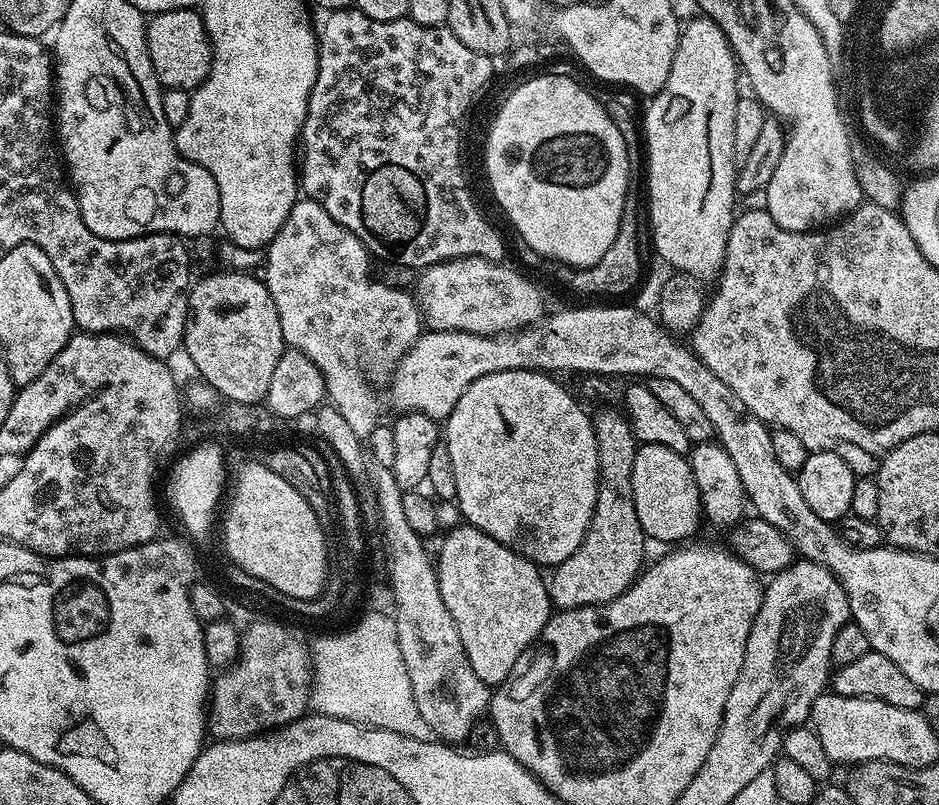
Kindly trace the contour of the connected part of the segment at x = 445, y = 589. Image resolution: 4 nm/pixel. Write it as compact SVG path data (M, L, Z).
M461 522L455 528L447 529L443 536L440 553L434 556L442 602L446 602L446 610L450 610L454 626L458 626L458 638L462 638L466 658L470 658L474 674L478 674L484 684L499 686L513 675L525 653L539 641L540 631L554 611L552 600L548 597L548 585L545 577L540 577L541 569L537 565L522 554L502 546L502 542L490 538L490 534L478 530L472 524Z

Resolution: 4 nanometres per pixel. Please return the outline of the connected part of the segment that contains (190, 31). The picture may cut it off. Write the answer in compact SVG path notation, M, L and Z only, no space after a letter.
M196 8L158 12L147 21L147 26L146 46L157 80L164 88L195 90L206 79L212 65L212 47L203 15Z

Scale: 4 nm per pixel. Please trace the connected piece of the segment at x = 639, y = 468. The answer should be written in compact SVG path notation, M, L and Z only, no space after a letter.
M640 444L634 454L634 510L638 510L638 522L642 522L642 530L649 541L661 540L664 546L672 546L677 542L688 542L702 525L702 505L698 482L694 482L692 465L689 457L683 452L670 450L670 446L657 444Z

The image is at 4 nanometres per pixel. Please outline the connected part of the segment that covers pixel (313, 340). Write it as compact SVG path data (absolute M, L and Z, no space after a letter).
M300 198L290 210L286 222L282 222L282 230L278 230L278 234L269 242L266 249L266 259L262 264L262 269L264 268L262 279L268 285L270 298L274 298L274 306L278 306L278 322L282 326L282 338L285 345L293 352L306 354L306 358L310 358L310 362L314 362L314 366L318 366L324 379L324 390L331 407L336 408L338 414L342 414L342 418L346 418L346 423L354 429L354 434L358 434L361 438L367 438L376 428L376 425L381 423L380 411L383 410L384 404L380 401L380 388L387 389L389 387L392 374L400 365L400 359L408 353L410 346L414 346L414 342L422 334L420 305L416 303L415 295L403 288L386 286L378 278L372 277L371 280L368 277L368 271L372 268L371 263L373 264L373 261L370 259L367 246L354 234L350 234L350 230L346 230L346 226L334 222L334 218L330 218L330 214L326 214L326 210L322 206L318 206L318 202Z

